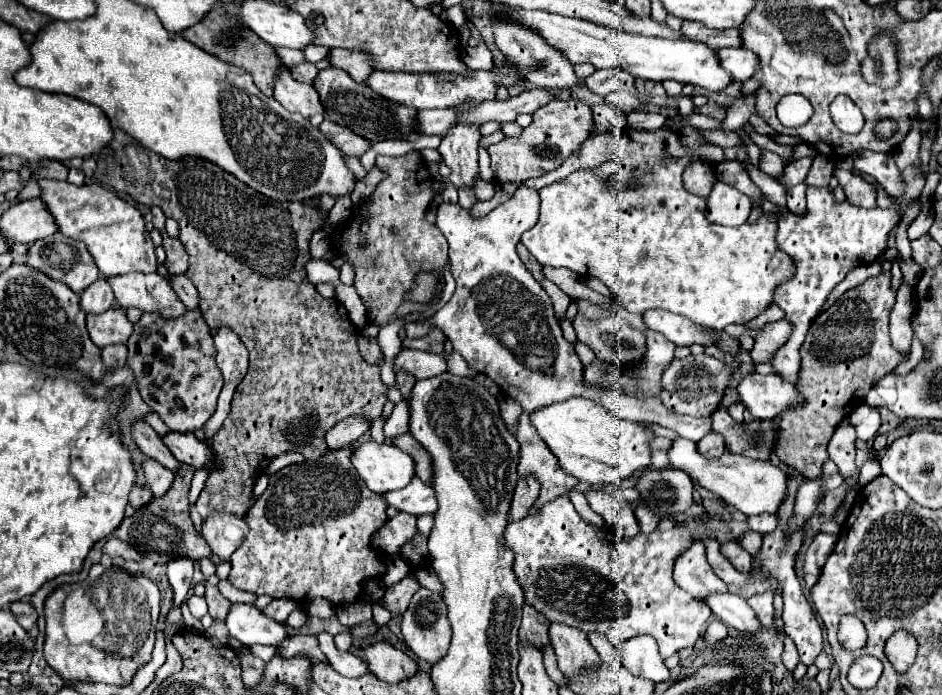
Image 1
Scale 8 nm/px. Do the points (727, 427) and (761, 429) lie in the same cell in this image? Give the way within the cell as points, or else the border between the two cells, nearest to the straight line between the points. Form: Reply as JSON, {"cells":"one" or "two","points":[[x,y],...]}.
{"cells":"one","points":[[745,437]]}

